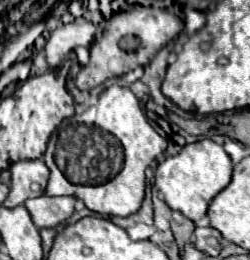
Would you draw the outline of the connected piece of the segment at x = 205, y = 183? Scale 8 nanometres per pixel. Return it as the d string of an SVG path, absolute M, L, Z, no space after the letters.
M205 138L181 148L179 154L163 160L155 170L155 186L163 194L171 210L181 212L189 220L197 222L207 214L211 200L227 188L233 174L233 162L221 144Z

